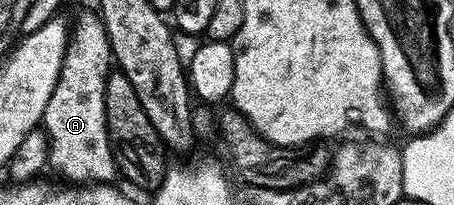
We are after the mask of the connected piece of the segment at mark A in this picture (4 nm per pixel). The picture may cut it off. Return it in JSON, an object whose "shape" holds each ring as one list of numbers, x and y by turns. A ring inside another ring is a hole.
{"shape":[[90,18,90,26,72,26,58,83,52,88,52,96,48,96,48,108,44,108,40,123,49,138,49,165,76,184,106,184,116,174,104,112,104,92,106,79,112,73,112,55,106,30,98,30,100,21,101,18,97,22]]}

